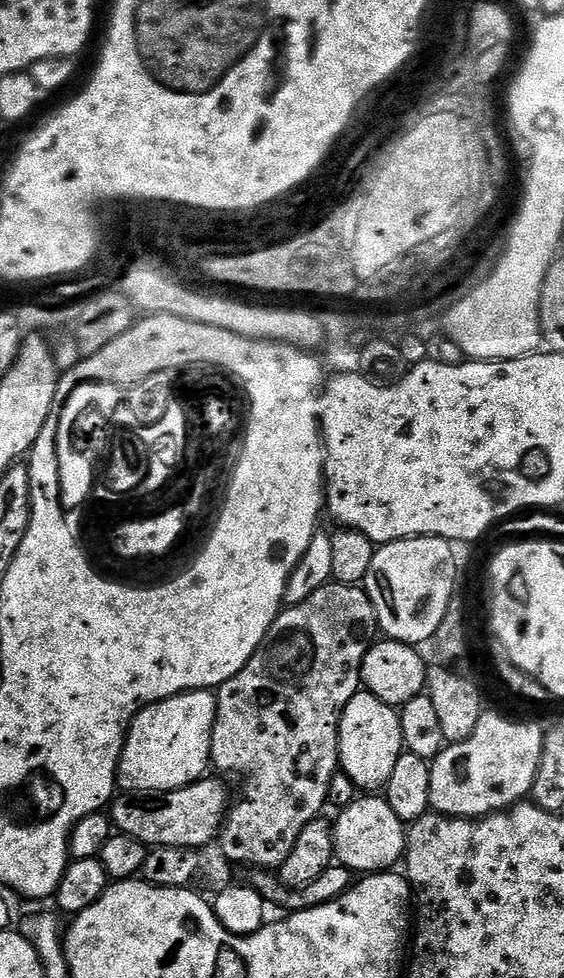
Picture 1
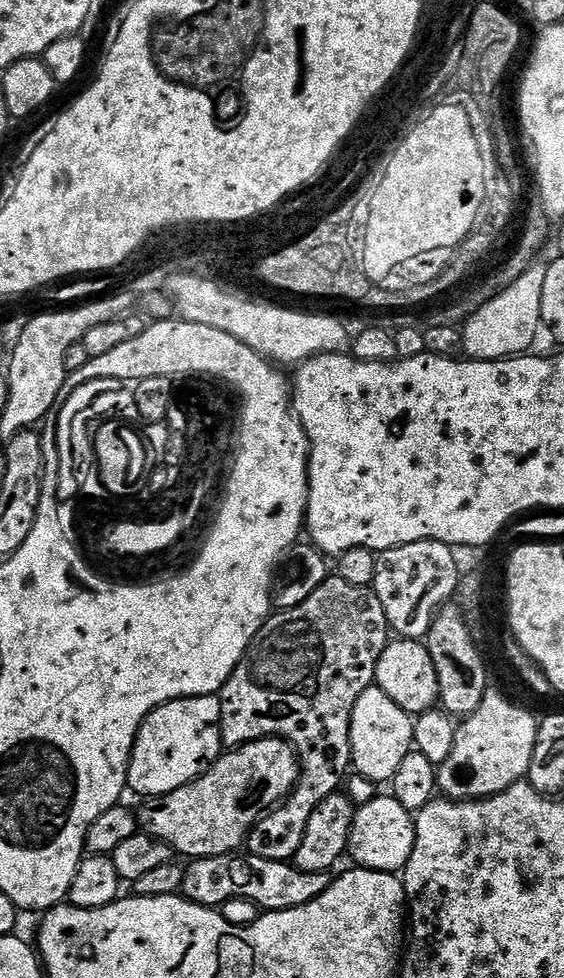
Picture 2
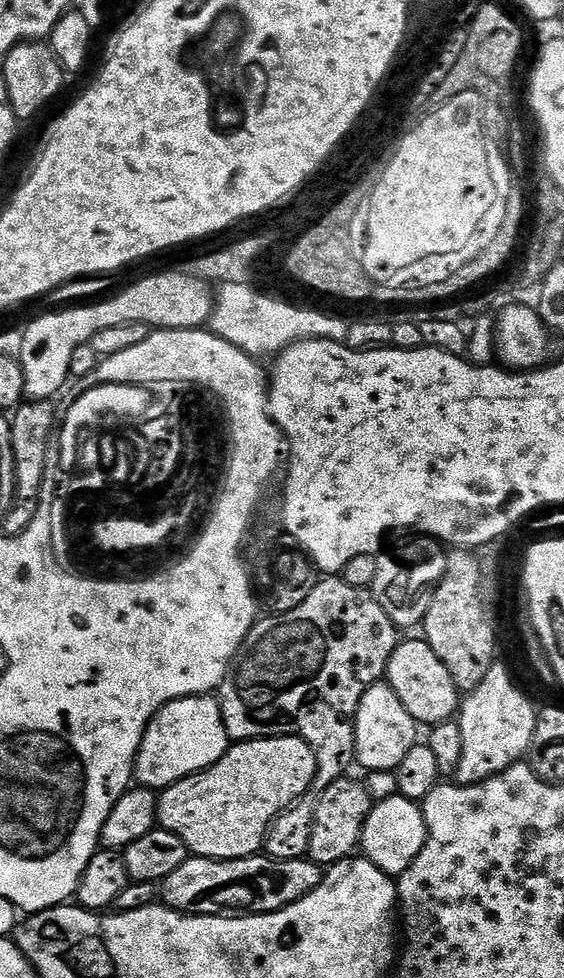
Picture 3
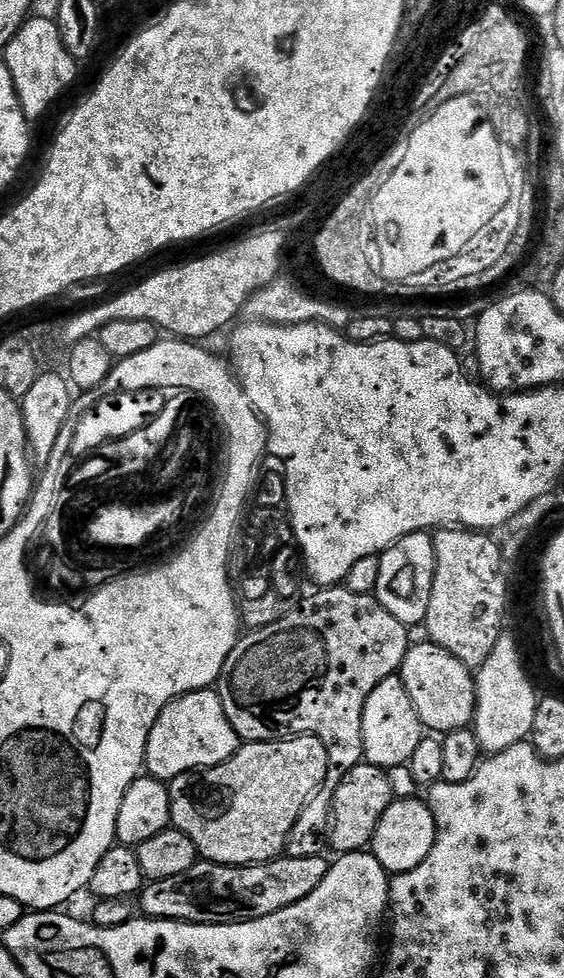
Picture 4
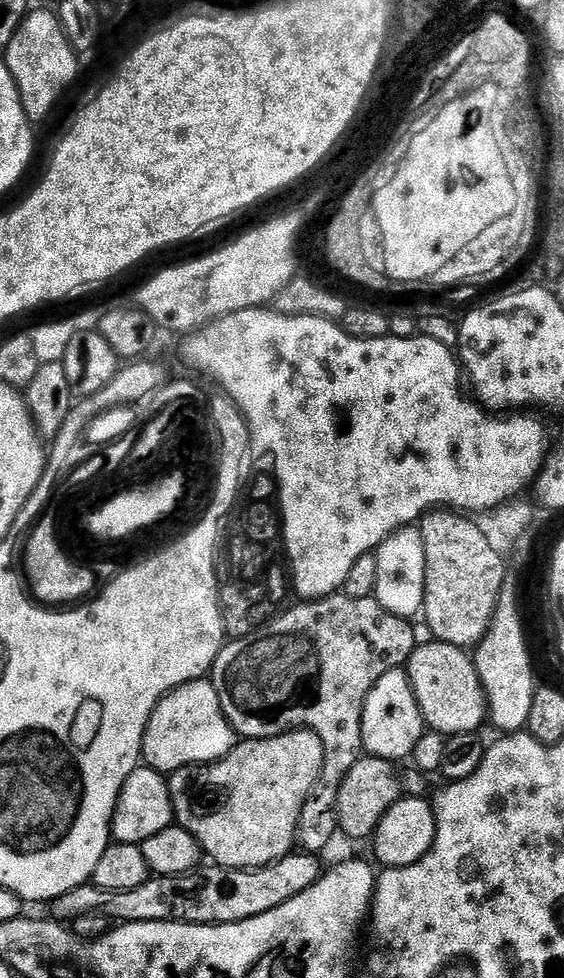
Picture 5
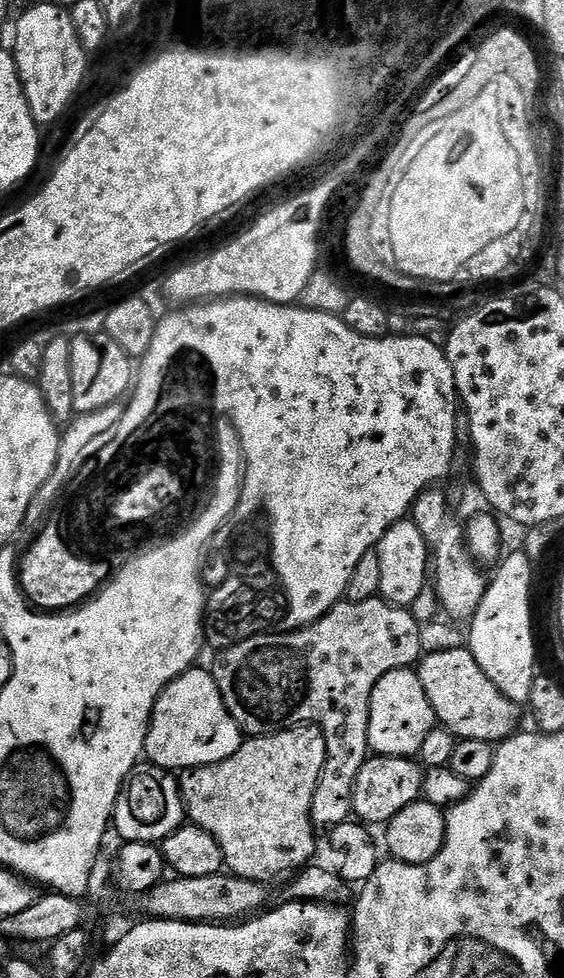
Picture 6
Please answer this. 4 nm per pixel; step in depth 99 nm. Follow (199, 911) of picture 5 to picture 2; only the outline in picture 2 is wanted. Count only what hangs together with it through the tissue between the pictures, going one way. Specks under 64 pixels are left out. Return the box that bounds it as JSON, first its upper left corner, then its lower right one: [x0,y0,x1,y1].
[180,854,334,912]

